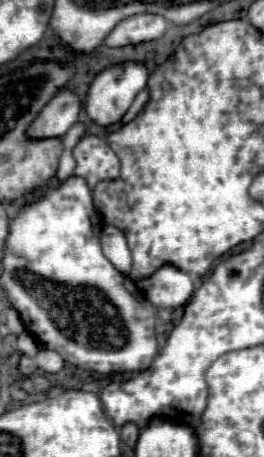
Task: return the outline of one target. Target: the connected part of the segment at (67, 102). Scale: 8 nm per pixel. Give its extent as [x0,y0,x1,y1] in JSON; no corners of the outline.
[26,90,78,140]

